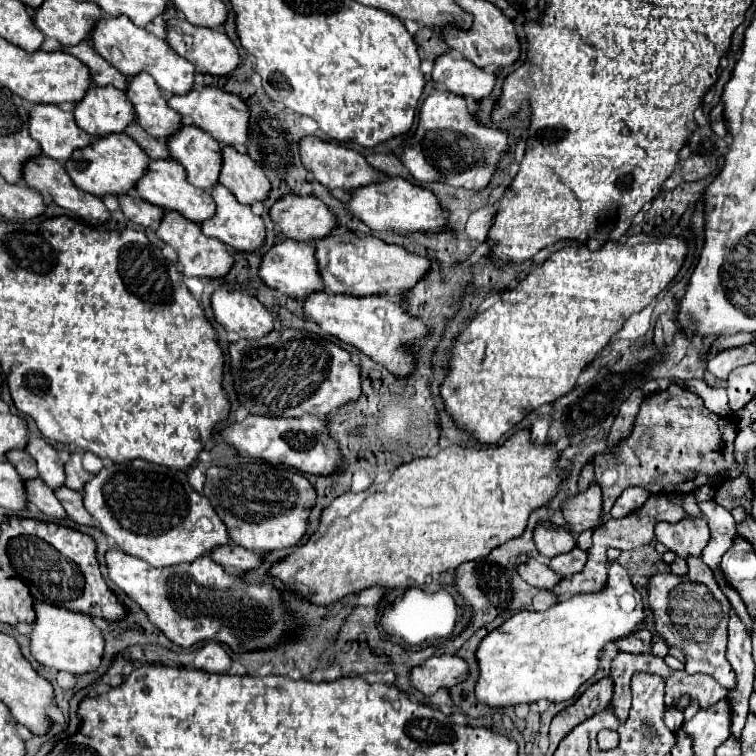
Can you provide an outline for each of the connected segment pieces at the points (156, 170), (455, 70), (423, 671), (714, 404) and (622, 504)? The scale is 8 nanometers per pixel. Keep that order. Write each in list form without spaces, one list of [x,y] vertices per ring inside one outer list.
[[[171,159],[149,161],[143,177],[135,185],[135,191],[139,193],[139,197],[145,197],[145,201],[159,205],[163,209],[173,209],[195,223],[201,223],[209,217],[213,217],[213,213],[215,213],[215,203],[213,203],[213,197],[209,195],[209,191],[189,185],[185,181],[185,169],[181,169],[181,165],[177,165],[177,161],[171,161]]]
[[[447,53],[439,55],[435,59],[433,67],[433,81],[437,85],[443,85],[447,91],[455,95],[469,95],[473,99],[489,97],[495,85],[495,73],[485,71],[469,63],[467,59],[457,59]]]
[[[435,655],[423,665],[409,671],[409,681],[423,695],[435,695],[439,689],[449,689],[461,683],[467,675],[467,665],[457,655]]]
[[[698,379],[690,381],[675,380],[675,383],[699,395],[703,399],[705,407],[712,413],[719,415],[719,417],[733,416],[724,388],[711,387],[704,380]]]
[[[641,487],[625,489],[625,493],[621,493],[621,497],[615,501],[615,505],[611,509],[611,517],[613,519],[625,517],[629,511],[641,507],[647,501],[647,497],[649,497],[649,493],[645,489],[641,489]]]

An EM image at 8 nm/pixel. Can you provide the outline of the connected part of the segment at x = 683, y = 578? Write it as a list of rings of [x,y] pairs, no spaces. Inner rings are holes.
[[[687,559],[687,575],[657,573],[649,579],[649,607],[655,619],[655,631],[671,647],[679,647],[685,653],[685,669],[689,673],[705,673],[717,679],[725,689],[733,687],[733,669],[725,659],[727,623],[731,615],[731,603],[717,585],[713,571],[699,559]]]

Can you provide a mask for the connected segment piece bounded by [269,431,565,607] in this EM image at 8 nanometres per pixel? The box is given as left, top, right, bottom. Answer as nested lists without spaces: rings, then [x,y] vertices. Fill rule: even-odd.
[[[517,431],[497,447],[477,451],[447,447],[435,457],[403,463],[387,481],[373,483],[367,491],[343,493],[333,499],[333,503],[321,511],[319,527],[309,541],[273,563],[269,575],[281,579],[295,597],[307,599],[311,605],[319,607],[327,607],[345,595],[375,585],[383,589],[421,587],[429,575],[455,569],[471,559],[487,557],[491,549],[519,537],[527,525],[529,513],[545,505],[557,493],[559,481],[565,477],[565,473],[553,465],[557,455],[559,451],[551,445],[533,445],[527,431]]]

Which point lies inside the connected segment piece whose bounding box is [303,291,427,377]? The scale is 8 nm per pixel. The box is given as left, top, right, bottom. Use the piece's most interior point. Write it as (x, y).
(375, 325)

